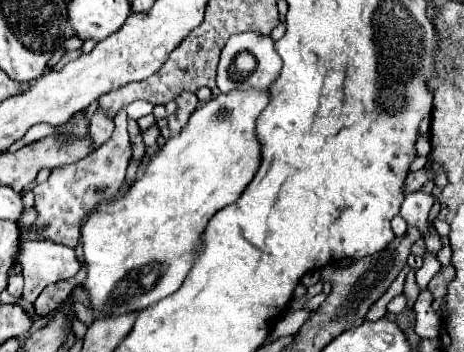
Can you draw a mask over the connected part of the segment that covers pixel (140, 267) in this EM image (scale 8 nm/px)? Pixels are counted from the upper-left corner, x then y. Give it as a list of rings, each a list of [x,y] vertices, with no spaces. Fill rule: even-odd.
[[[253,89],[219,95],[199,105],[189,117],[187,127],[173,135],[161,147],[161,151],[153,155],[143,175],[135,179],[123,197],[105,201],[93,209],[81,229],[83,263],[87,267],[87,277],[81,287],[89,297],[91,311],[101,313],[101,317],[117,317],[131,311],[141,311],[181,287],[181,281],[193,265],[195,249],[209,219],[219,209],[239,199],[259,167],[261,147],[255,137],[255,119],[265,109],[267,101],[267,91]]]

